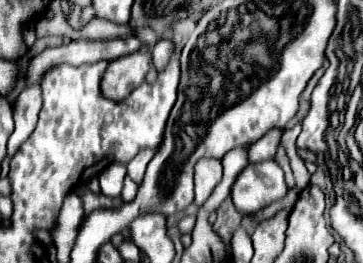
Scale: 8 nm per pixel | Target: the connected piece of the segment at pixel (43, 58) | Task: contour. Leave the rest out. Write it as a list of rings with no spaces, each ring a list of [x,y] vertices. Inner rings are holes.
[[[126,36],[126,38],[112,38],[112,40],[88,40],[80,38],[70,42],[68,46],[52,48],[30,60],[28,68],[28,80],[30,86],[38,82],[42,70],[48,66],[58,66],[58,64],[92,64],[98,60],[116,60],[120,56],[132,54],[140,48],[140,40],[136,36]]]

